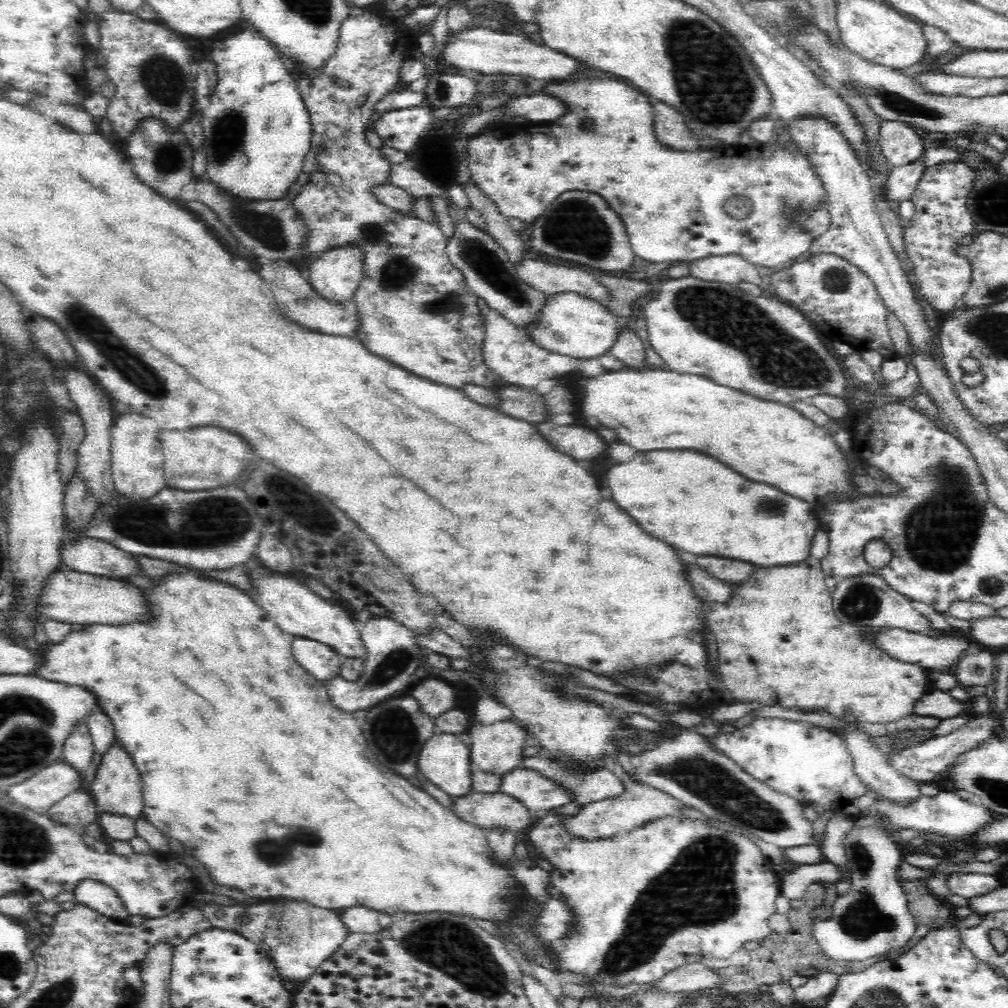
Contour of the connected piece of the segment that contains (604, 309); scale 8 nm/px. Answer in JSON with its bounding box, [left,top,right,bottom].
[524,292,628,360]

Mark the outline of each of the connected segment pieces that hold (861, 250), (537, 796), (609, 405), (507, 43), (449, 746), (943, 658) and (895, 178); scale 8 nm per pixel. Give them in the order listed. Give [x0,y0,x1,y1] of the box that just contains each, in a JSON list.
[[787,118,934,348],[498,766,573,811],[573,366,850,504],[442,28,590,82],[418,732,472,797],[870,628,968,672],[884,157,924,205]]

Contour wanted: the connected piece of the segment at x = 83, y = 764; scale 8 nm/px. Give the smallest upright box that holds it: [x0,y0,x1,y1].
[62,720,94,773]

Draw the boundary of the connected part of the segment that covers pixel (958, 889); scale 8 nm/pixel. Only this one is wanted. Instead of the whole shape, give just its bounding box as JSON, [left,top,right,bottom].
[948,872,1002,898]

